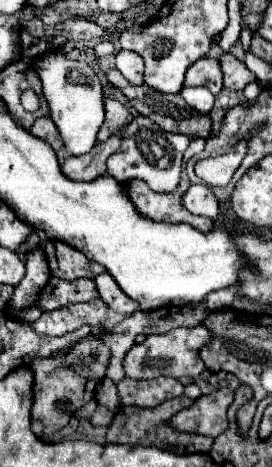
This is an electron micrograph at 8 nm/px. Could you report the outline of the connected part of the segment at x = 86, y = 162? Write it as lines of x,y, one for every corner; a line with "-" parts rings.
111,136
107,142
97,144
91,152
83,156
71,156
63,162
63,174
77,182
89,182
95,180
95,176
105,174
105,160
115,154
121,146
119,136

